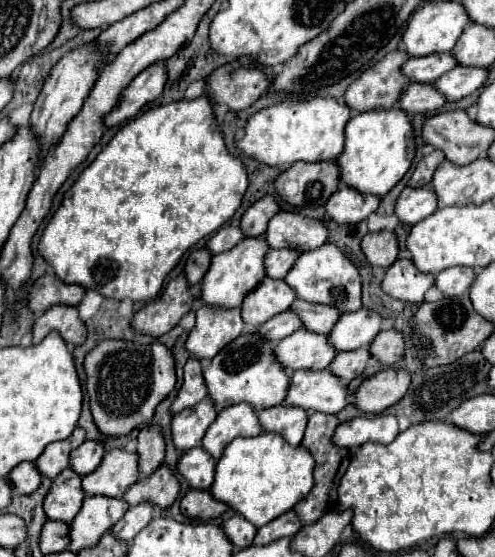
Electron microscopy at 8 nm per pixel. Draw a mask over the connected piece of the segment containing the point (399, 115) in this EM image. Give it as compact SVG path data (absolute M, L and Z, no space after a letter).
M391 107L365 111L351 117L345 129L345 151L337 161L341 167L341 181L345 185L369 195L383 197L409 171L413 157L415 157L415 135L411 117L407 111Z

